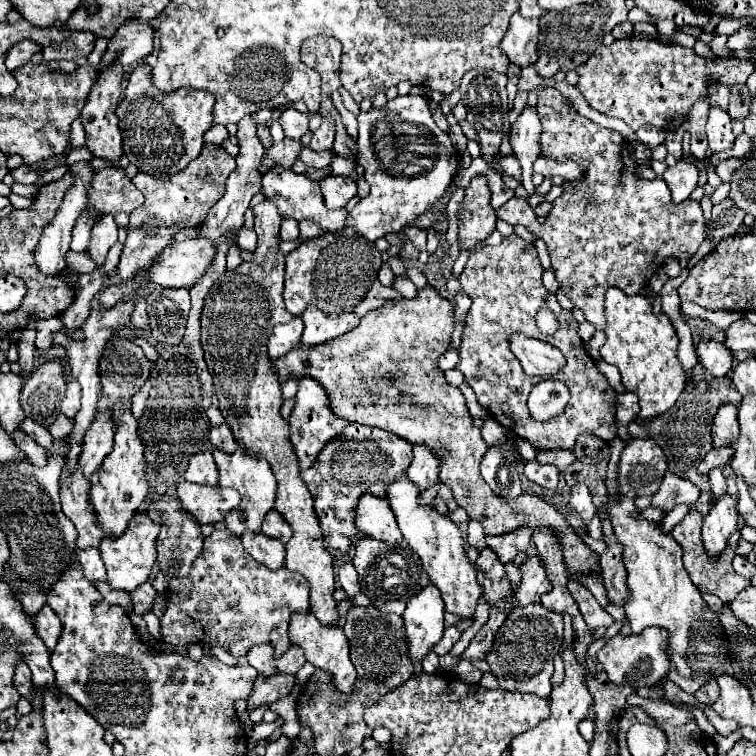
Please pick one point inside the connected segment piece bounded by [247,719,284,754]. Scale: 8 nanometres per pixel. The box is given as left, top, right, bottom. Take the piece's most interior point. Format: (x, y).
(262, 730)

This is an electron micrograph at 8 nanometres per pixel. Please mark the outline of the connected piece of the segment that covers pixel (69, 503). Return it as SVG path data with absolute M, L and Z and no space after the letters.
M74 473L64 481L64 487L60 487L60 499L62 499L62 511L64 515L74 523L78 531L76 547L98 549L102 539L102 527L96 519L96 513L92 511L90 503L90 483L80 477L80 473Z

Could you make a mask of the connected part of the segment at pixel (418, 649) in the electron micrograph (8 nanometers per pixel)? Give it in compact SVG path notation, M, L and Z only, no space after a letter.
M426 585L422 593L408 599L402 617L406 625L408 659L418 663L432 651L444 633L444 605L440 591L434 585Z

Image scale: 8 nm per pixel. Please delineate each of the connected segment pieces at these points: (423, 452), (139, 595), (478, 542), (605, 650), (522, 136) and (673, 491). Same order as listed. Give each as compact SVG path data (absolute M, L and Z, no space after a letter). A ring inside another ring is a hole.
M414 443L408 477L412 477L412 481L416 481L416 485L420 485L420 489L424 491L438 479L438 473L440 473L440 457L436 457L436 453L428 449L428 445Z
M150 583L140 585L130 595L132 595L132 603L134 603L134 613L138 617L144 617L146 613L152 611L152 605L154 605L154 599L156 599L156 589Z
M470 521L470 523L468 523L466 541L468 541L472 547L476 547L478 551L482 551L482 549L488 547L488 545L486 545L486 535L484 535L484 529L482 529L480 521Z
M646 627L638 635L616 635L606 641L606 645L598 651L598 659L604 665L604 671L608 675L608 681L612 683L624 683L632 685L634 689L662 683L670 669L670 657L666 653L668 649L668 631L664 627Z
M526 105L518 121L512 125L510 145L512 145L512 155L518 159L522 169L522 185L530 195L534 193L534 183L532 183L534 159L541 154L541 132L542 126L536 115L536 109ZM518 147L520 151L516 151Z
M666 473L658 493L652 497L652 505L670 511L678 503L694 503L700 497L700 489L674 473Z

